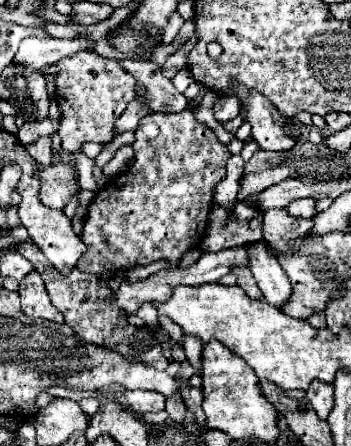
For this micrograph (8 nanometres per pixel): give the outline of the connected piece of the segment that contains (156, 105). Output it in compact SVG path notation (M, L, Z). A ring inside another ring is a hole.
M120 60L124 68L138 80L138 96L146 98L146 104L154 112L180 112L188 106L184 94L180 94L170 80L166 80L160 72L160 66L154 62L138 62L138 60Z

